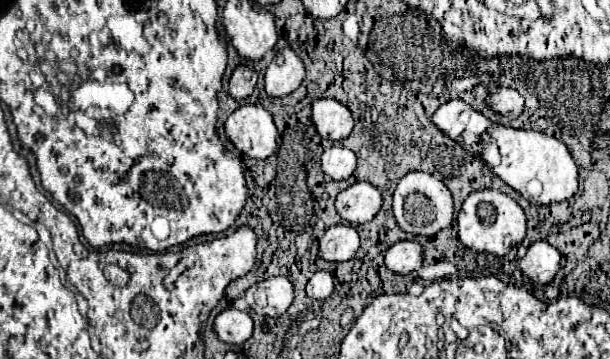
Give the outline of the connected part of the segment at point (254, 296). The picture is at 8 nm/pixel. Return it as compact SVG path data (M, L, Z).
M273 276L253 284L245 292L245 300L257 314L277 318L285 314L293 302L293 284L285 276Z

